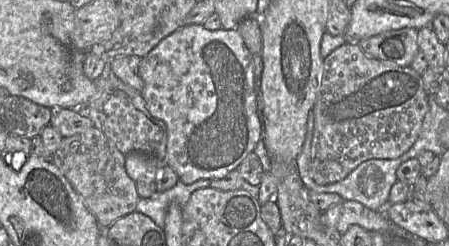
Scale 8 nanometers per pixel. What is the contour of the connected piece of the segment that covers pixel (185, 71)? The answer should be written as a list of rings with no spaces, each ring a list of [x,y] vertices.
[[[184,25],[161,40],[147,55],[141,58],[139,73],[144,83],[141,93],[146,103],[146,108],[153,117],[161,120],[166,126],[167,145],[164,163],[174,170],[178,180],[182,183],[188,185],[201,179],[223,178],[230,171],[236,170],[245,157],[255,150],[262,137],[262,120],[259,112],[254,61],[237,29],[225,30],[221,28],[212,31],[206,29],[203,25]]]

